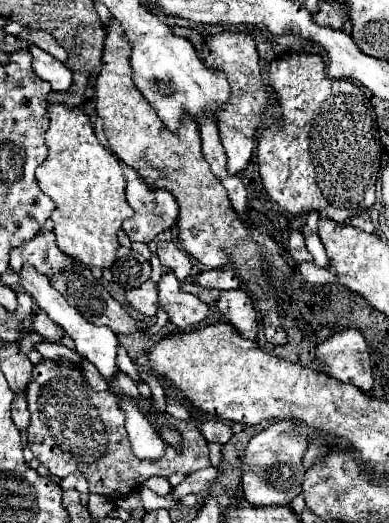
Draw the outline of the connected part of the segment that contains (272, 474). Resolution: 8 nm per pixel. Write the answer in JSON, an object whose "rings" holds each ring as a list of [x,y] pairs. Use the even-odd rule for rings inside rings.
{"rings":[[[293,420],[275,422],[257,436],[253,436],[245,450],[241,468],[245,500],[249,500],[253,506],[291,504],[291,500],[301,492],[301,478],[305,474],[301,458],[307,444],[307,428]]]}

